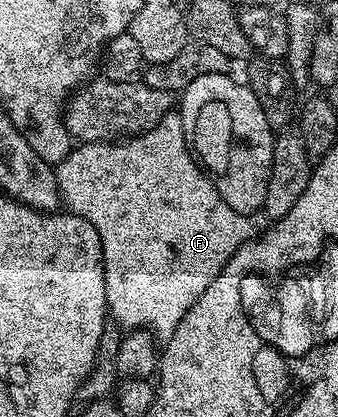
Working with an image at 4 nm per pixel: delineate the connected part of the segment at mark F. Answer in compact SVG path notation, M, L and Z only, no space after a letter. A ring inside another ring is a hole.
M177 113L163 115L159 123L126 141L79 143L57 164L54 173L62 206L70 214L89 221L97 229L97 237L101 237L107 310L123 329L146 329L156 336L170 336L201 293L225 269L229 257L241 245L259 238L269 223L262 213L242 215L225 205L189 150L183 122Z

